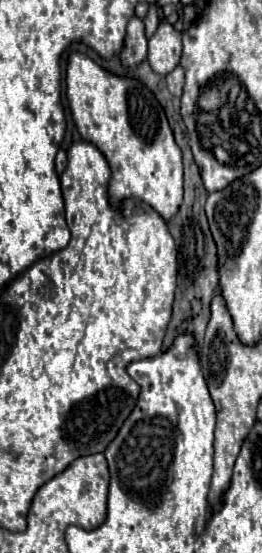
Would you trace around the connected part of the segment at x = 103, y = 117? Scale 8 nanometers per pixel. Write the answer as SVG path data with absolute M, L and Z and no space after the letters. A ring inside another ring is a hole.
M81 52L69 54L65 80L71 114L81 138L95 144L111 166L111 202L117 206L123 198L141 198L169 222L183 200L183 162L155 94L141 80L111 74Z

